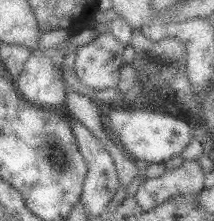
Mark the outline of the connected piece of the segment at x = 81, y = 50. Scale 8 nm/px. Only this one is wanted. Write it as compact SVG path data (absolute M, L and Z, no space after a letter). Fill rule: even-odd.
M109 32L99 33L84 46L75 47L73 70L88 88L107 89L118 84L118 68L124 63L123 44Z

